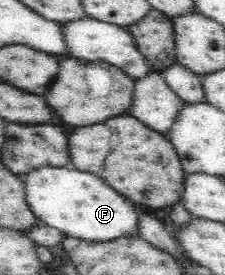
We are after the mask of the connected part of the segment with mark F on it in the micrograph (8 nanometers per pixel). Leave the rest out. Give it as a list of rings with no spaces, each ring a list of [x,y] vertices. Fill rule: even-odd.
[[[42,165],[22,175],[25,201],[39,224],[89,242],[105,242],[126,235],[138,235],[139,212],[129,200],[113,192],[99,176],[73,166]]]

